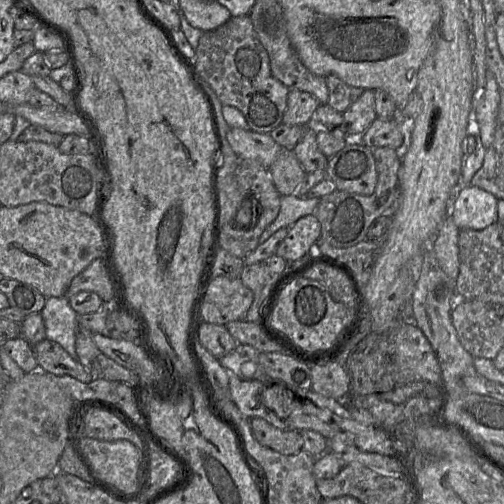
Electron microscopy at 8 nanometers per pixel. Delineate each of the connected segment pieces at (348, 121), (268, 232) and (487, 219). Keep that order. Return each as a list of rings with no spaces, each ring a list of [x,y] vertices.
[[[364,90],[360,97],[342,115],[348,137],[352,139],[360,137],[377,118],[374,91]]]
[[[285,195],[280,197],[280,209],[275,220],[263,231],[260,244],[281,228],[288,228],[298,219],[312,215],[319,204],[319,199]]]
[[[459,186],[452,197],[449,214],[459,230],[482,230],[496,223],[498,199],[480,188]]]

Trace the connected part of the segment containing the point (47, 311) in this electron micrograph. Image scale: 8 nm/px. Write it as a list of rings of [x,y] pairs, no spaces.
[[[65,296],[46,298],[40,312],[46,331],[46,339],[60,344],[75,360],[76,337],[79,331],[79,315],[72,309]]]

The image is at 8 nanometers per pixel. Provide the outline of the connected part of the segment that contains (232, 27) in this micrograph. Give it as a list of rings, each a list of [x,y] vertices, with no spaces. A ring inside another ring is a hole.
[[[248,15],[231,17],[218,28],[204,31],[193,61],[198,74],[209,84],[219,102],[241,111],[249,130],[269,134],[282,124],[290,89],[271,74],[268,53]]]

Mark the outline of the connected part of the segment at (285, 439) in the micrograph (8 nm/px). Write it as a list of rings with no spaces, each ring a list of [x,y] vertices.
[[[260,417],[250,418],[255,439],[263,446],[283,455],[294,455],[303,450],[304,439],[299,430],[280,430]]]

